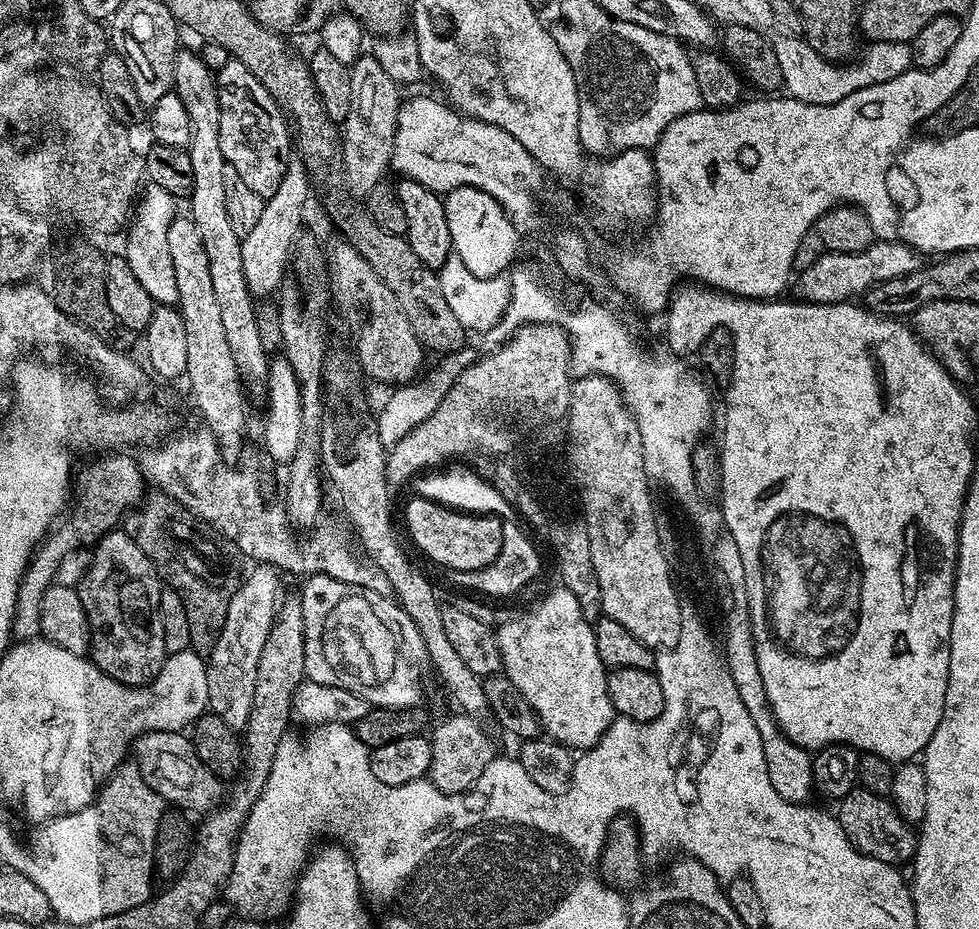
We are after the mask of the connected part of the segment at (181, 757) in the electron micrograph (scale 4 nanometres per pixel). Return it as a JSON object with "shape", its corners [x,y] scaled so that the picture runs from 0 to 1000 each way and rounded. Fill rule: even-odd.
{"shape":[[[187,787],[148,788],[137,798],[137,821],[143,836],[153,846],[164,862],[173,861],[173,867],[184,872],[197,870],[203,876],[211,876],[218,870],[224,870],[230,856],[231,844],[222,835],[198,807],[195,795]]]}

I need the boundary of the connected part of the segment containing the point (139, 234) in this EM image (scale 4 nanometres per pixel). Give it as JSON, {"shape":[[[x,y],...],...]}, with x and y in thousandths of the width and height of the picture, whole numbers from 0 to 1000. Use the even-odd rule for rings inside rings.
{"shape":[[[152,195],[140,214],[137,229],[130,247],[131,256],[127,274],[136,287],[141,304],[145,305],[155,323],[162,328],[181,328],[182,309],[178,297],[178,282],[172,259],[174,241],[182,230],[180,215],[162,198]]]}

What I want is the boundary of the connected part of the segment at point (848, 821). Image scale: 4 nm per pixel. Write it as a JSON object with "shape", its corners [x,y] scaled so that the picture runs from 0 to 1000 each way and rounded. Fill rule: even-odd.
{"shape":[[[875,846],[857,862],[856,870],[856,882],[864,902],[880,919],[912,932],[926,931],[935,922],[937,897],[922,883],[910,860]]]}

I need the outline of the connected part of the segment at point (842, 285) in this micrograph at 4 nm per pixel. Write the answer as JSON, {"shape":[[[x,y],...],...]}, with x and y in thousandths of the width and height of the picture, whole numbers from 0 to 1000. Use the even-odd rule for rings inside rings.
{"shape":[[[896,257],[888,267],[872,273],[847,271],[843,269],[840,278],[831,282],[831,286],[820,290],[816,294],[817,302],[813,306],[813,314],[818,324],[826,327],[860,327],[873,324],[888,314],[894,306],[905,304],[909,299],[917,299],[921,295],[930,295],[942,287],[941,272],[918,258]]]}

